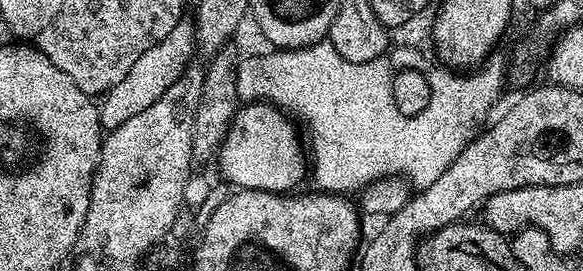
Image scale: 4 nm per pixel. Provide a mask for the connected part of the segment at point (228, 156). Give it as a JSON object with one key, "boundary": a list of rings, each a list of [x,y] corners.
{"boundary":[[[256,101],[244,104],[215,156],[222,177],[234,183],[234,188],[246,191],[292,192],[296,188],[293,186],[307,175],[307,151],[292,122],[294,120],[285,111],[272,103]]]}

